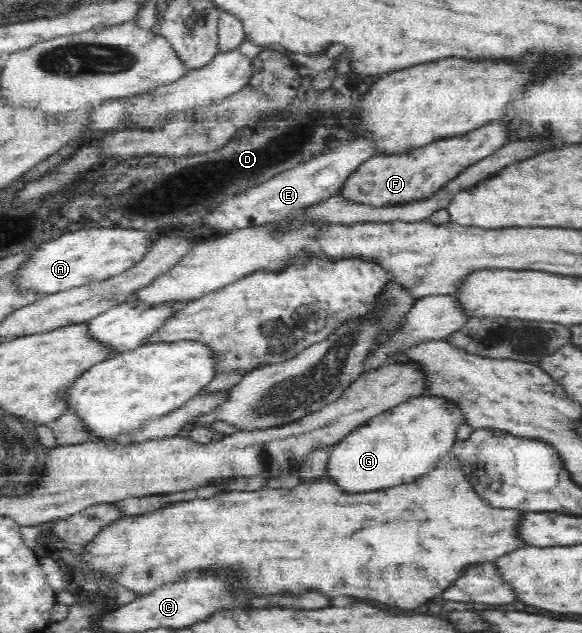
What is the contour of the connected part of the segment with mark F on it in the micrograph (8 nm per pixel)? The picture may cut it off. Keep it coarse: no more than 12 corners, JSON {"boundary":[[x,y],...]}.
{"boundary":[[492,122],[396,158],[339,189],[373,209],[426,202],[508,143]]}

